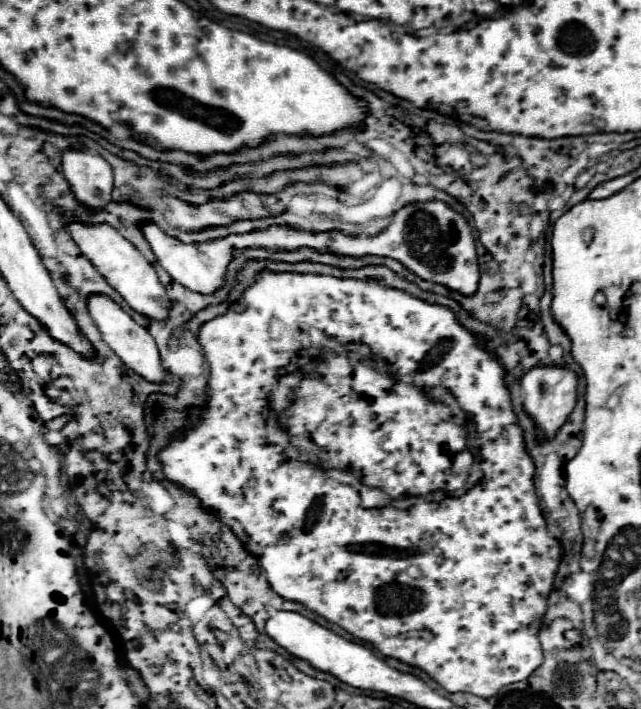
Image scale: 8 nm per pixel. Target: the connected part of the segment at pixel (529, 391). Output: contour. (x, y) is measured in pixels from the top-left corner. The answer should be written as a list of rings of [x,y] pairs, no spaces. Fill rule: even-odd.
[[[562,365],[548,367],[532,367],[522,377],[522,393],[524,393],[524,409],[534,417],[542,435],[556,433],[572,413],[578,397],[578,375]]]

